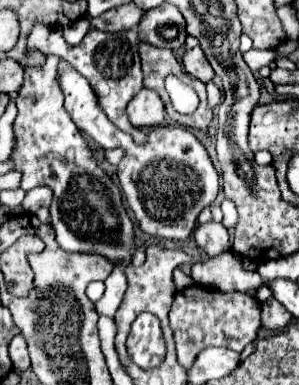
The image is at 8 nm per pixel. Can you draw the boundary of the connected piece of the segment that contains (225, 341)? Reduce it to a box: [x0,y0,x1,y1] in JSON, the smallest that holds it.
[170,290,260,368]

